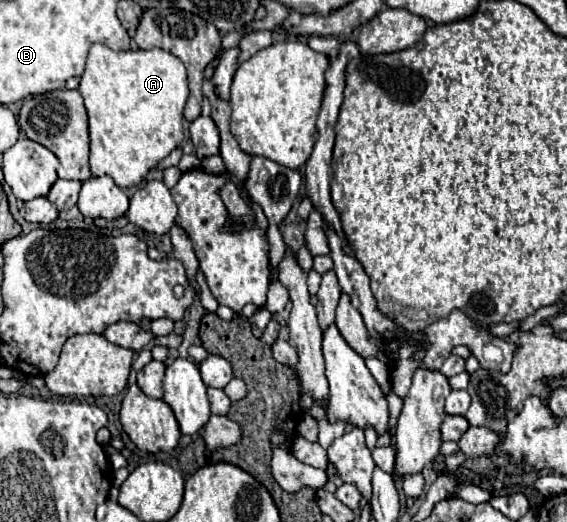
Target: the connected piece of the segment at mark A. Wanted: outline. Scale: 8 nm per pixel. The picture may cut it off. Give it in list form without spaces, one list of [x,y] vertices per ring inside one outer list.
[[[93,44],[77,88],[85,100],[91,134],[91,174],[111,176],[119,188],[137,186],[183,140],[183,108],[189,96],[183,62],[161,48],[111,50]]]

